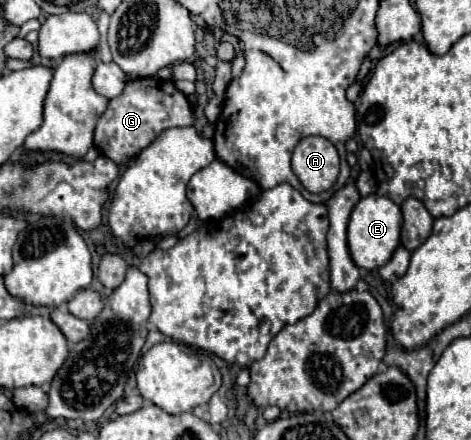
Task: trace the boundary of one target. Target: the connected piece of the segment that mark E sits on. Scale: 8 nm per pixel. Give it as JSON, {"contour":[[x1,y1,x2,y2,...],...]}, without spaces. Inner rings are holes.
{"contour":[[381,195,361,197,351,211,349,227,347,227,347,245,355,265,363,269,377,269,385,265,399,245,399,231,401,231,399,205,395,205,391,199]]}

